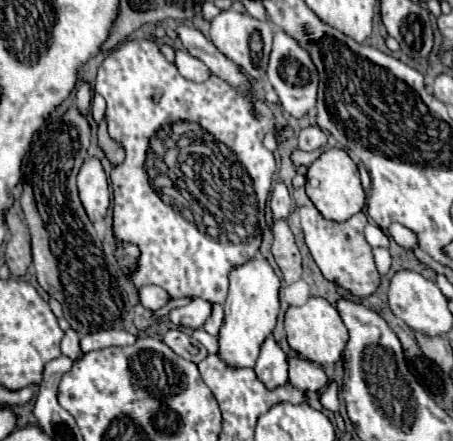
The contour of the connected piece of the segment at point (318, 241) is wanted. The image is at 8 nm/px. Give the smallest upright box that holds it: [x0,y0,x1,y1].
[300,201,380,295]

